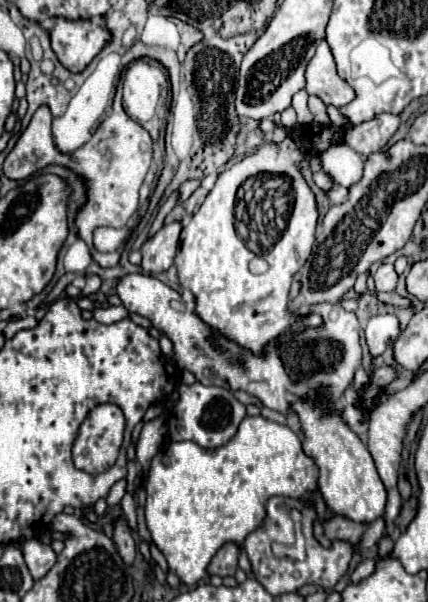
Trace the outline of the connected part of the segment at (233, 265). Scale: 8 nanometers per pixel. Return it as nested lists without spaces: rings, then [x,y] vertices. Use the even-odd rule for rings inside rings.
[[[294,124],[286,128],[286,138],[282,142],[264,142],[258,150],[234,166],[226,168],[218,174],[214,188],[208,192],[204,204],[192,216],[190,224],[180,234],[180,250],[174,258],[178,268],[178,278],[184,288],[190,288],[196,296],[196,312],[198,316],[212,328],[218,328],[222,334],[230,336],[230,340],[238,340],[238,344],[250,348],[252,352],[262,354],[262,348],[276,336],[284,332],[298,332],[302,328],[314,328],[322,324],[322,318],[314,314],[312,318],[294,318],[288,310],[288,290],[292,276],[304,266],[312,254],[312,246],[316,242],[316,220],[318,208],[316,198],[310,186],[306,184],[300,162],[304,160],[302,144],[296,140],[298,132],[304,124]],[[260,172],[286,174],[294,180],[296,198],[292,210],[286,220],[286,228],[282,236],[272,242],[264,260],[268,268],[262,274],[250,272],[250,260],[256,256],[244,244],[244,240],[234,230],[234,198],[238,186]]]

